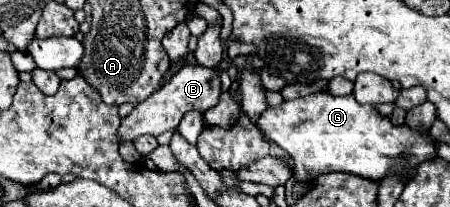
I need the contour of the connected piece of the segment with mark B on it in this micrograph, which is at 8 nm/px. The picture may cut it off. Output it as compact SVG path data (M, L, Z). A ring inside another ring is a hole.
M184 65L184 69L180 69L168 83L164 83L154 95L150 95L146 101L138 103L134 107L134 111L122 119L122 125L118 129L118 137L126 139L126 141L134 141L140 135L160 135L164 131L176 129L180 119L188 113L188 111L200 111L206 113L210 107L214 107L220 99L222 93L222 83L220 77L216 75L216 69L208 69L208 67L194 67L194 65Z

